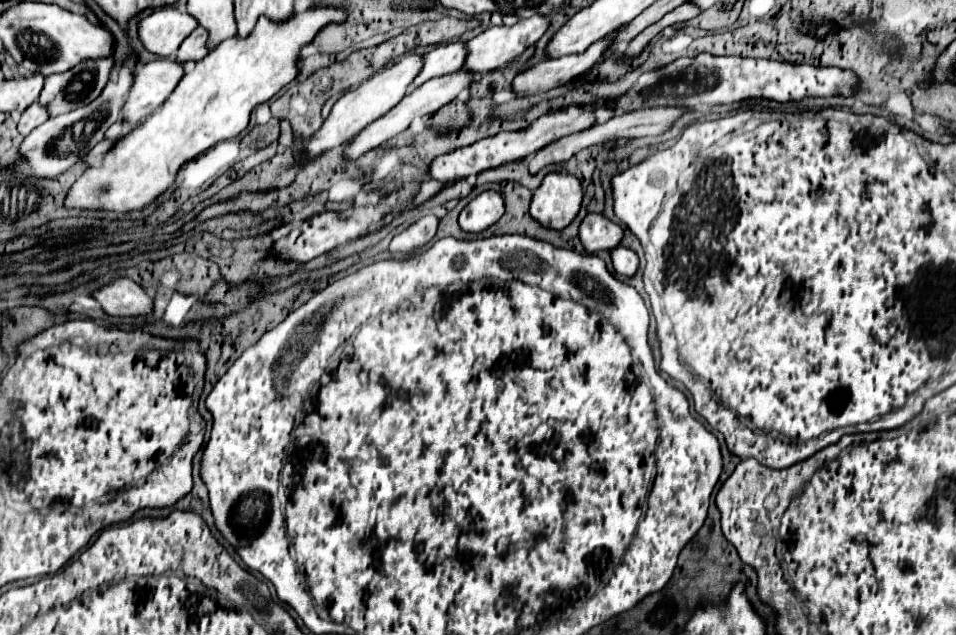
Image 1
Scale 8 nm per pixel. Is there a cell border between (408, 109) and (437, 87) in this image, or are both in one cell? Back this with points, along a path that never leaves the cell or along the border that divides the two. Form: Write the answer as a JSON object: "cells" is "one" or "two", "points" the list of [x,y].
{"cells":"one","points":[[422,98]]}

